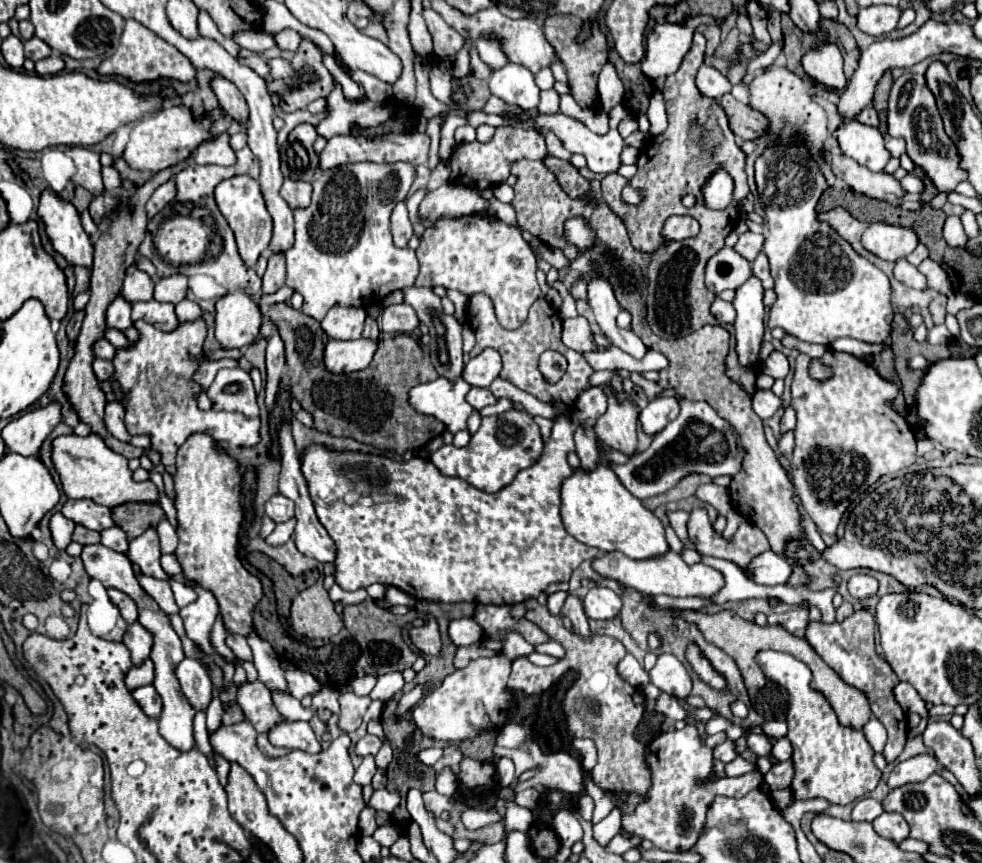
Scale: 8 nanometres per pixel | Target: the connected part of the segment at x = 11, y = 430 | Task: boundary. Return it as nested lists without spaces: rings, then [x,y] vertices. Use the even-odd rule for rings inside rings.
[[[49,402],[47,406],[25,412],[3,428],[3,440],[9,452],[33,456],[39,452],[43,440],[61,422],[61,404]]]

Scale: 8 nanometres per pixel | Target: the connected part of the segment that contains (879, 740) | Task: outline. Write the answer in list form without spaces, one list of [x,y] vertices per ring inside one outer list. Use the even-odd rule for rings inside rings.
[[[871,718],[865,726],[863,726],[863,734],[867,738],[867,742],[871,744],[871,748],[881,754],[883,748],[885,748],[885,742],[887,742],[887,732],[885,732],[885,726],[877,720],[877,718]]]

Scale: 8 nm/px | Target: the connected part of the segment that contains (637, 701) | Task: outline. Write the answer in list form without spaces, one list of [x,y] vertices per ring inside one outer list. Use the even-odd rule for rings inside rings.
[[[527,600],[525,604],[525,618],[533,620],[533,624],[541,624],[545,632],[551,632],[551,638],[559,642],[567,654],[547,668],[531,664],[525,656],[517,658],[513,662],[513,672],[507,684],[509,690],[535,696],[545,692],[551,682],[555,682],[569,668],[579,670],[579,678],[565,692],[561,708],[565,714],[565,724],[569,724],[569,734],[575,738],[591,738],[597,744],[599,764],[593,770],[593,782],[607,790],[629,790],[639,794],[647,792],[651,786],[651,774],[645,764],[645,746],[635,740],[635,728],[645,712],[645,694],[617,674],[617,664],[627,654],[627,650],[619,640],[609,636],[593,636],[591,642],[587,642],[567,630],[561,622],[561,616],[551,616],[547,606],[541,606],[537,600]]]

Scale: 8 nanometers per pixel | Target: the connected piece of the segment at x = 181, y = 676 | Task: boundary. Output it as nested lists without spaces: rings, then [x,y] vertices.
[[[185,658],[177,670],[177,680],[181,684],[181,690],[187,698],[187,702],[195,708],[195,712],[199,710],[207,710],[209,702],[213,700],[213,684],[211,678],[207,674],[207,670],[203,668],[203,664],[199,664],[197,660]]]

